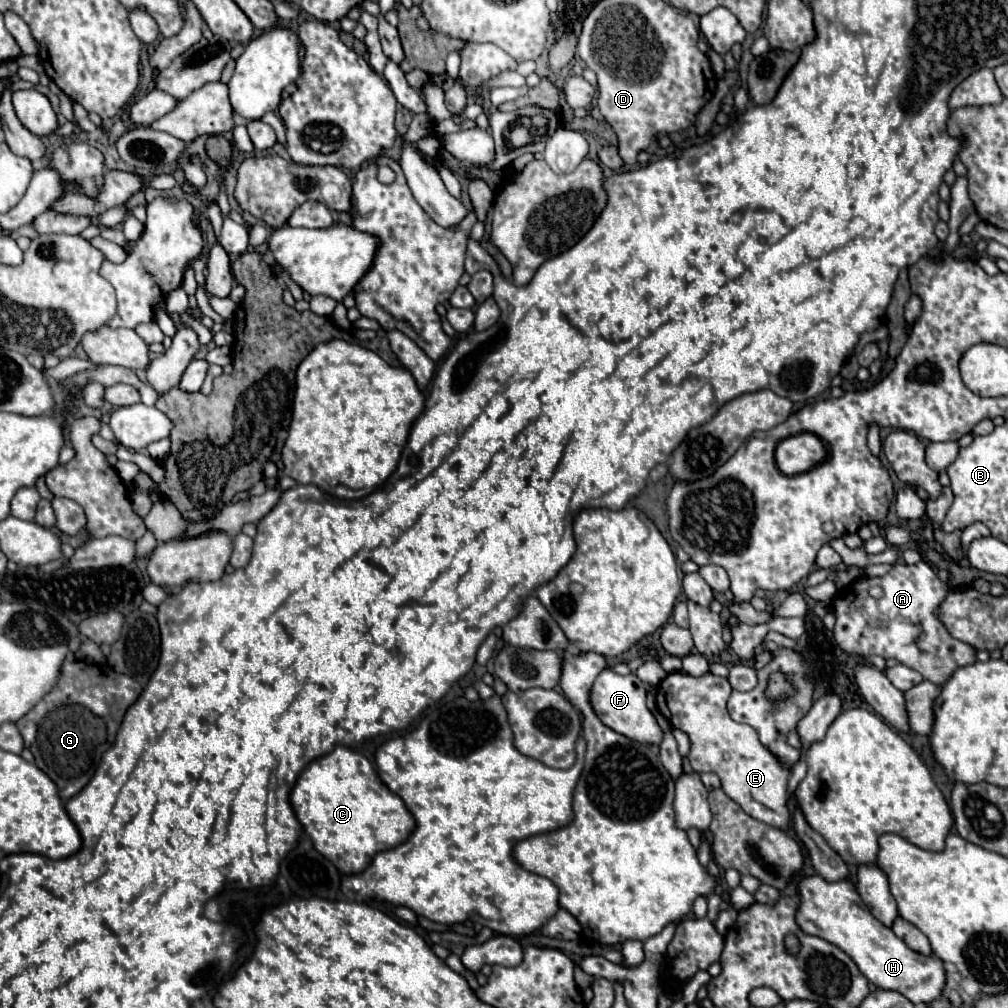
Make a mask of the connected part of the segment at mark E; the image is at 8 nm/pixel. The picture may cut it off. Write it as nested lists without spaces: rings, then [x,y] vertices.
[[[675,671],[659,683],[655,701],[657,709],[673,725],[673,729],[687,733],[691,741],[689,763],[693,771],[715,771],[725,795],[731,797],[747,815],[777,829],[787,829],[791,819],[785,801],[789,771],[761,745],[753,727],[735,723],[729,717],[725,707],[729,693],[731,685],[723,677],[715,677],[713,673],[693,677],[689,673]]]

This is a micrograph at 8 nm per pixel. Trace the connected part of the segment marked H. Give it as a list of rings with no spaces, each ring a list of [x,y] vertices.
[[[809,875],[803,877],[797,885],[799,891],[799,909],[795,913],[795,921],[799,925],[799,929],[807,935],[815,935],[821,937],[833,945],[837,945],[839,949],[847,951],[847,955],[851,955],[851,959],[855,959],[855,965],[859,967],[859,971],[877,987],[881,989],[891,989],[891,991],[899,991],[901,995],[905,995],[911,1003],[931,1003],[933,999],[937,999],[941,995],[941,989],[945,985],[945,969],[943,963],[939,959],[925,957],[919,955],[915,951],[911,951],[899,937],[895,937],[895,933],[891,929],[887,929],[883,923],[879,923],[865,907],[865,903],[861,901],[855,885],[849,879],[841,879],[841,881],[825,881],[821,875]]]

